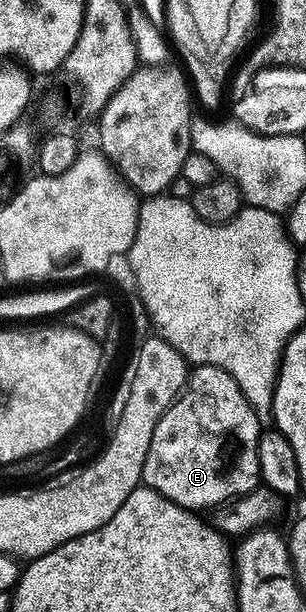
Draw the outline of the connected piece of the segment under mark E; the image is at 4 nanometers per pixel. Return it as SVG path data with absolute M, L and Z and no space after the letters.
M194 365L186 387L152 431L141 484L191 511L221 505L259 488L257 445L260 426L244 391L215 365Z

